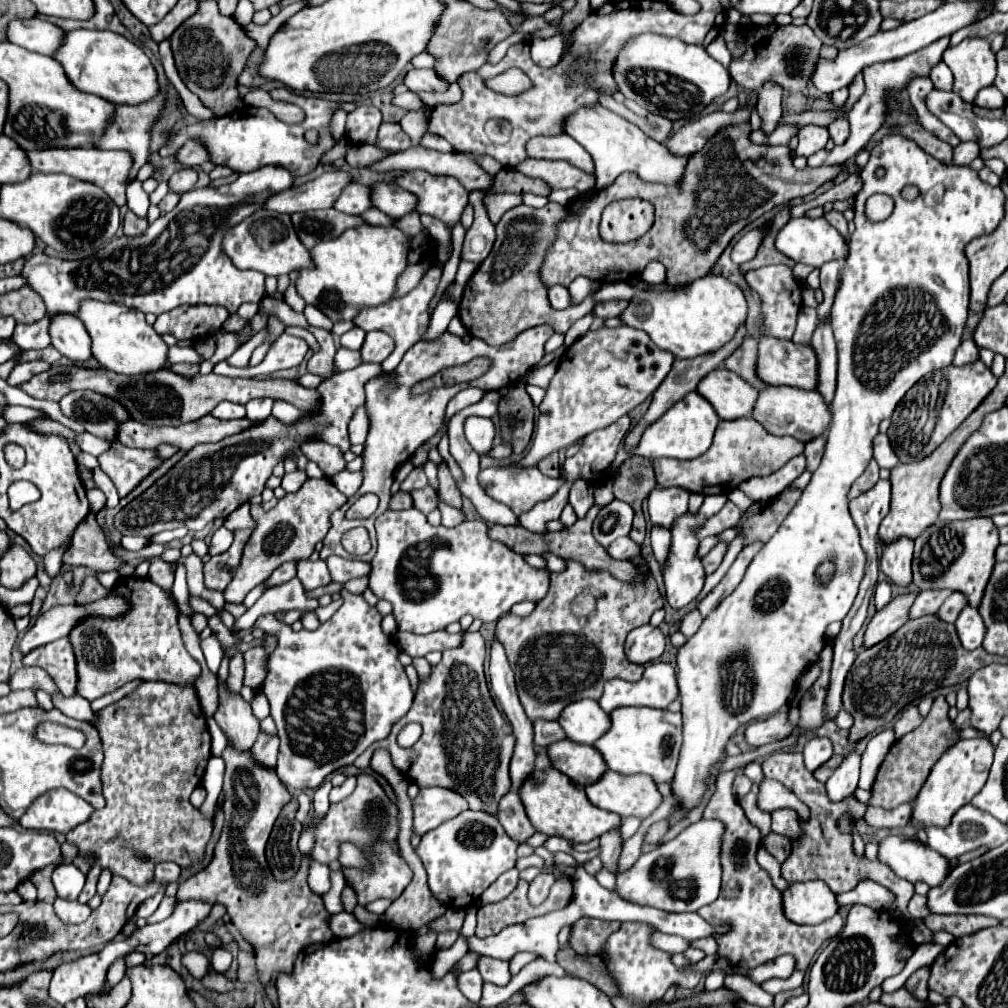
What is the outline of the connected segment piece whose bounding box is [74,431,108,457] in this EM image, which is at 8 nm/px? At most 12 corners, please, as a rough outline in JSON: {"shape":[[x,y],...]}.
{"shape":[[89,432],[78,433],[74,443],[98,457],[108,449],[104,439]]}

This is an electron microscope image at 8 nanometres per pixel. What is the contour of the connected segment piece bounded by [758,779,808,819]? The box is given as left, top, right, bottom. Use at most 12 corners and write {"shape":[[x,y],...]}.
{"shape":[[764,779],[758,807],[776,811],[790,807],[802,819],[808,809],[798,797],[774,779]]}

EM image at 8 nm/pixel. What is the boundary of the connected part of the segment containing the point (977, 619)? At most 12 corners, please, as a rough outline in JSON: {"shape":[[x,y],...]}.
{"shape":[[966,607],[956,619],[964,649],[982,645],[986,627],[978,609]]}

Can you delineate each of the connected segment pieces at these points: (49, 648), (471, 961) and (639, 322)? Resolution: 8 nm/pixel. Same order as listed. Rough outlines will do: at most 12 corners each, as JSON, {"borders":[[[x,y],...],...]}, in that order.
{"borders":[[[68,637],[36,647],[24,665],[54,677],[64,697],[76,695],[78,671]],[[468,951],[452,969],[456,973],[476,967],[476,953]],[[706,275],[638,293],[620,317],[676,359],[718,351],[746,323],[738,285]]]}

